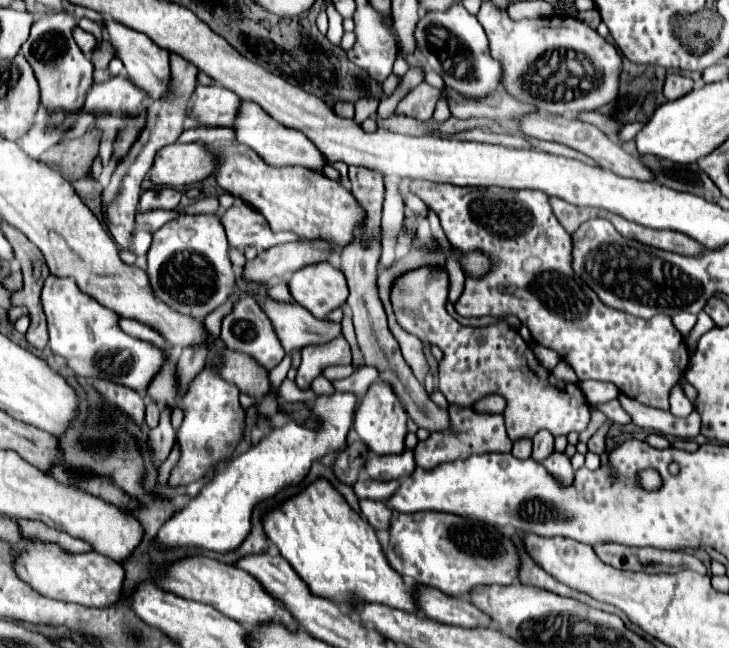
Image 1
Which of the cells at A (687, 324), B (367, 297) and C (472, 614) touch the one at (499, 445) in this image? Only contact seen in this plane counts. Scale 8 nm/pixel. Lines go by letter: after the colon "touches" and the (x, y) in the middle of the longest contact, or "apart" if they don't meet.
A: apart
B: touches (451, 426)
C: apart

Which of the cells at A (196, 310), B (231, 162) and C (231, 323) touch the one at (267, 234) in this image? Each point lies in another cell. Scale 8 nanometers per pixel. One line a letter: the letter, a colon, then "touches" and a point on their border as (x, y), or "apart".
A: touches (224, 230)
B: touches (267, 220)
C: apart

